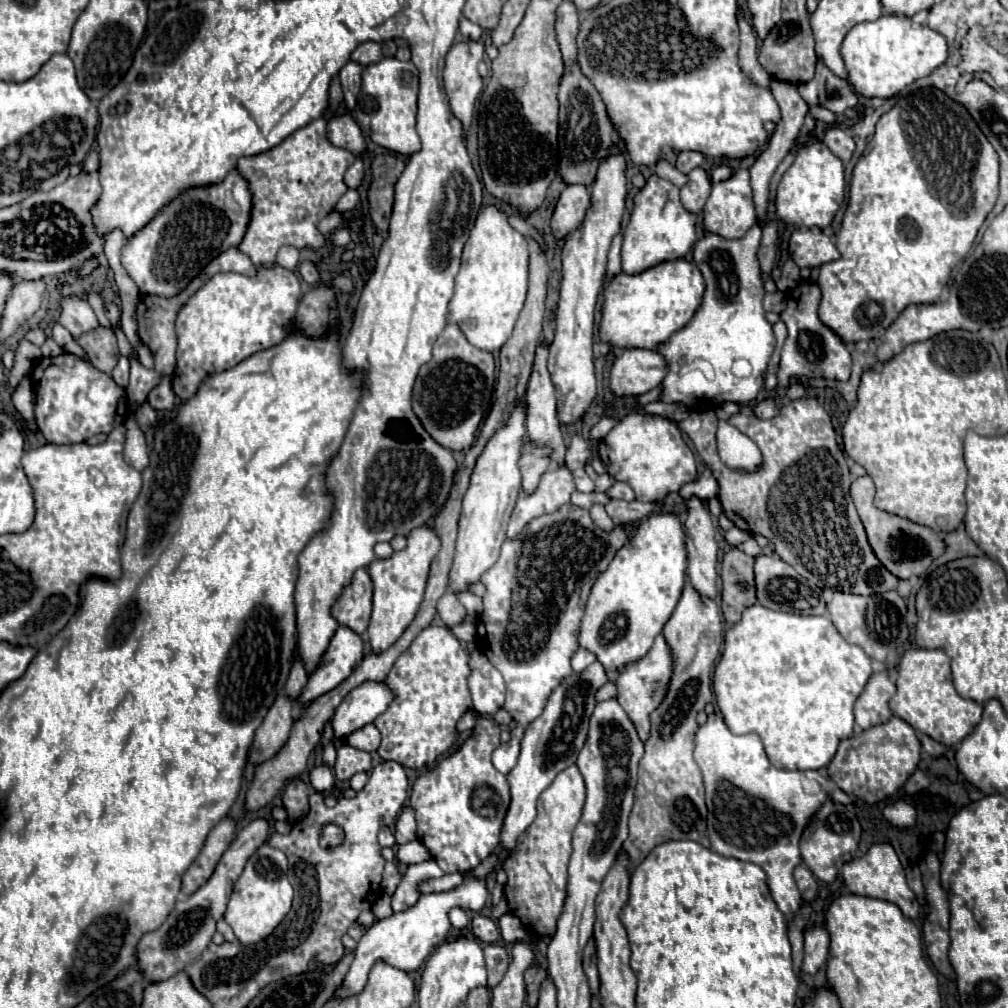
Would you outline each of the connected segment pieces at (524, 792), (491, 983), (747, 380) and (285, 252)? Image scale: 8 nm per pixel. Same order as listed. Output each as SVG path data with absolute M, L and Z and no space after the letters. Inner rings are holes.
M592 663L584 673L572 673L572 679L564 679L556 691L552 691L552 699L548 699L540 719L536 719L524 739L520 749L520 759L516 767L508 773L508 783L512 791L512 803L508 809L508 815L504 819L504 831L502 831L502 845L508 849L514 849L518 843L518 837L524 833L524 829L536 819L536 801L540 793L554 781L554 777L564 771L566 767L576 763L576 757L586 741L588 731L588 719L594 711L596 699L594 693L608 681L604 667L600 663Z
M496 943L484 945L484 957L486 957L486 967L488 967L488 987L494 989L502 981L510 965L510 957L508 957L508 951Z
M754 225L748 229L748 233L740 239L726 239L714 233L706 233L696 245L694 245L694 263L702 271L706 291L702 297L700 307L696 309L694 317L686 327L676 331L666 343L660 345L660 355L666 359L668 373L662 381L662 393L660 401L664 403L682 403L682 395L688 395L688 405L706 405L716 407L716 401L720 395L724 395L724 403L734 401L738 405L748 405L756 399L758 391L764 385L764 371L768 365L768 359L774 351L774 333L772 325L764 317L764 281L762 281L762 271L756 259L756 251L760 245L760 225ZM744 359L752 365L752 373L746 377L738 377L732 371L734 361Z
M282 247L278 251L278 257L276 257L278 265L288 269L288 271L294 271L298 267L298 261L300 261L300 253L294 249L294 247Z

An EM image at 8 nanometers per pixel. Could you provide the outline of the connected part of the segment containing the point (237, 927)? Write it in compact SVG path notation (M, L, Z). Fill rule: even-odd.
M268 843L258 847L256 853L248 859L240 879L234 883L234 891L230 895L228 909L224 913L226 923L232 927L240 943L248 945L266 939L290 911L294 891L288 881L286 869L288 869L286 855L280 849L270 847Z

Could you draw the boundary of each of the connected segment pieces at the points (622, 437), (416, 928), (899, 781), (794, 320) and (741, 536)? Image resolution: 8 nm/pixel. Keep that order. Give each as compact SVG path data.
M632 413L624 417L602 441L600 457L608 473L622 483L628 483L638 501L662 501L670 493L678 493L684 483L696 479L696 459L692 449L682 439L676 423L664 417Z
M466 879L460 887L436 895L420 895L418 903L414 907L408 907L408 911L394 913L388 919L376 921L370 929L364 931L362 939L358 941L358 947L354 951L354 961L350 965L350 971L346 973L344 981L336 987L334 997L338 999L348 999L352 995L358 995L364 991L364 985L368 981L368 975L376 961L384 961L400 971L414 973L416 969L422 967L426 957L448 937L450 921L448 921L448 911L452 907L462 907L462 909L472 909L480 911L486 905L488 891L486 883L482 879Z
M892 717L884 725L860 731L840 743L836 757L828 765L828 775L838 783L842 791L854 797L862 797L866 803L876 803L898 793L906 779L916 771L920 761L920 739L916 731L900 717Z
M802 283L798 285L790 297L786 309L780 313L780 319L788 327L788 337L782 349L780 357L780 371L778 371L778 387L788 387L788 381L794 377L806 375L806 377L822 377L822 379L836 379L836 381L848 381L852 359L846 349L846 345L840 341L836 333L832 333L828 327L824 327L816 315L820 305L820 289L814 283Z
M736 526L732 527L730 531L726 531L726 541L732 547L738 546L741 542L745 540L745 538L749 538L749 536L750 536L750 533L741 530Z

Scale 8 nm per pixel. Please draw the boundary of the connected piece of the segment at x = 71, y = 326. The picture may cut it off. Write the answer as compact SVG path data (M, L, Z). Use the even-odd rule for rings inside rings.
M76 297L64 299L60 323L72 333L72 337L80 337L82 333L88 333L100 327L94 309L86 301Z

